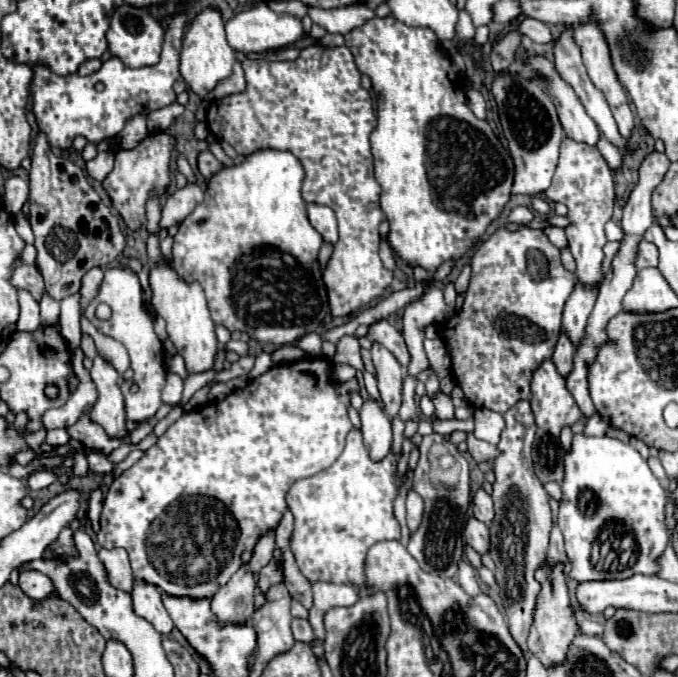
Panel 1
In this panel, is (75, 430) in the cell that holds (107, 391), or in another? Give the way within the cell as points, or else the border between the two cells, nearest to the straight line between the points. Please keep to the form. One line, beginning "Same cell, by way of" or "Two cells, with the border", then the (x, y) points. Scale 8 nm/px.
Two cells, with the border (86, 414), (90, 421), (101, 425), (108, 435), (114, 437), (128, 435)

